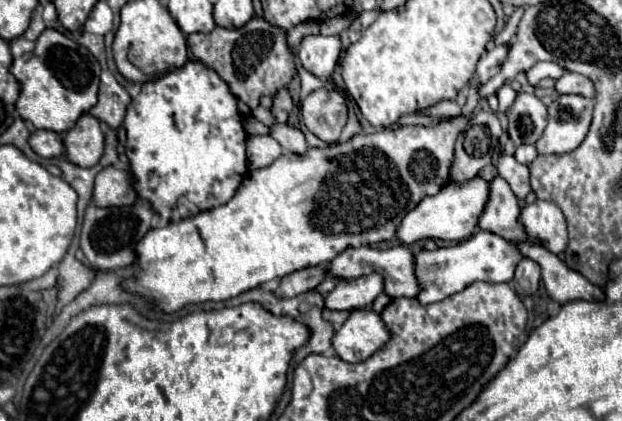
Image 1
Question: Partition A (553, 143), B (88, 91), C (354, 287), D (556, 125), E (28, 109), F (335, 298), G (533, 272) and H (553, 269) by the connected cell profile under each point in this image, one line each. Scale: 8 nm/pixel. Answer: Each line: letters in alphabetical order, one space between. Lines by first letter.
A D
B E
C F
G
H

